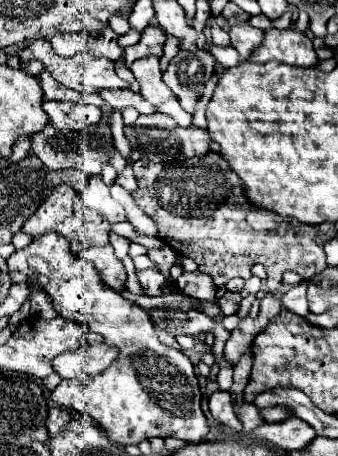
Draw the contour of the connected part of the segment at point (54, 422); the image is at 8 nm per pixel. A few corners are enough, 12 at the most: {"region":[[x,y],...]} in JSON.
{"region":[[50,408],[46,430],[54,436],[68,424],[66,410]]}

